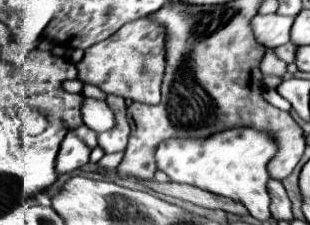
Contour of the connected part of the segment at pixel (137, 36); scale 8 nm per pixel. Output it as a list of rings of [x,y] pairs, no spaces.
[[[141,18],[141,20],[125,24],[119,32],[115,32],[107,40],[97,42],[95,46],[87,48],[83,60],[77,62],[79,80],[95,84],[105,94],[117,94],[117,96],[123,96],[123,98],[129,98],[135,102],[143,102],[143,104],[157,104],[159,102],[163,68],[165,68],[165,28],[159,26],[157,22],[153,22],[151,18]]]

